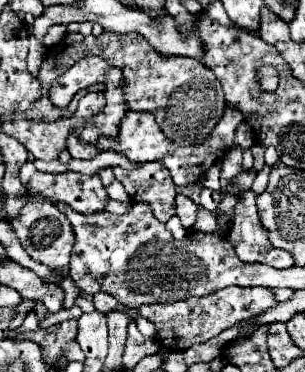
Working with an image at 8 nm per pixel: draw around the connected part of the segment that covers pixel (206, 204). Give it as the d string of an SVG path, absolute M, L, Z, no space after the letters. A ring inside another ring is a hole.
M202 188L200 192L200 206L206 208L206 210L216 210L218 206L218 200L220 200L220 194L210 190L210 188Z

